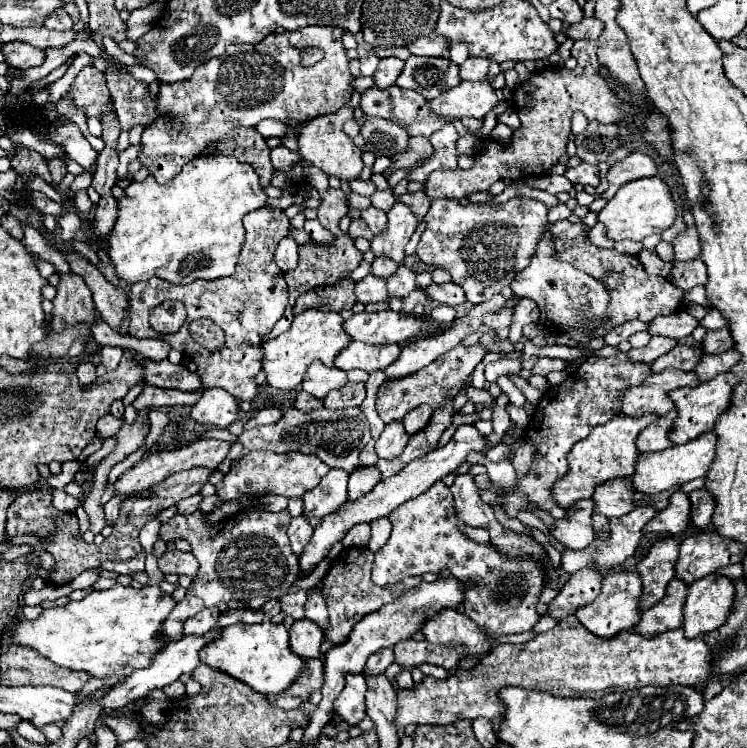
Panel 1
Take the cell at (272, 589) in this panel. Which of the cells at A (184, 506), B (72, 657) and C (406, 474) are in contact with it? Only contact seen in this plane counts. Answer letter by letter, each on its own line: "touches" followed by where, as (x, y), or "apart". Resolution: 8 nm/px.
A: touches (187, 514)
B: touches (163, 624)
C: touches (298, 564)

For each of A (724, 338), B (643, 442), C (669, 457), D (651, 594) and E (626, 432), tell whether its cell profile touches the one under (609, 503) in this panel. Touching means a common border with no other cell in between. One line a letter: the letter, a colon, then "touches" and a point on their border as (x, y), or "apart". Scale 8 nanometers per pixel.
A: apart
B: apart
C: touches (632, 485)
D: apart
E: touches (610, 479)

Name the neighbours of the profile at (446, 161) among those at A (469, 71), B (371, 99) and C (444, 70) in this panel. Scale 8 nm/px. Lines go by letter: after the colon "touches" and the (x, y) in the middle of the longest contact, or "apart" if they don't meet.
A: apart
B: touches (437, 130)
C: apart

